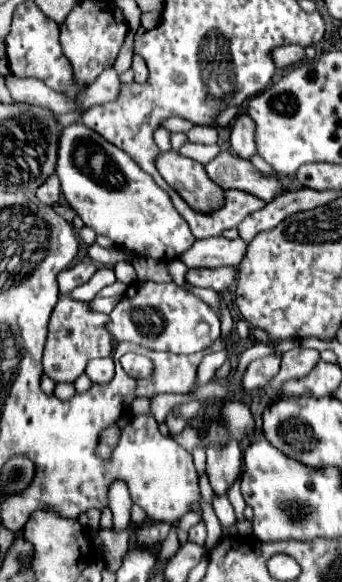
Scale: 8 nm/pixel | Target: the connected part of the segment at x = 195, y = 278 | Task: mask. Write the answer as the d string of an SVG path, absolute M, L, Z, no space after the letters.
M221 267L221 269L189 269L185 279L195 287L207 287L207 289L213 289L217 293L223 293L223 291L231 289L231 285L235 283L237 271L229 269L229 267Z

